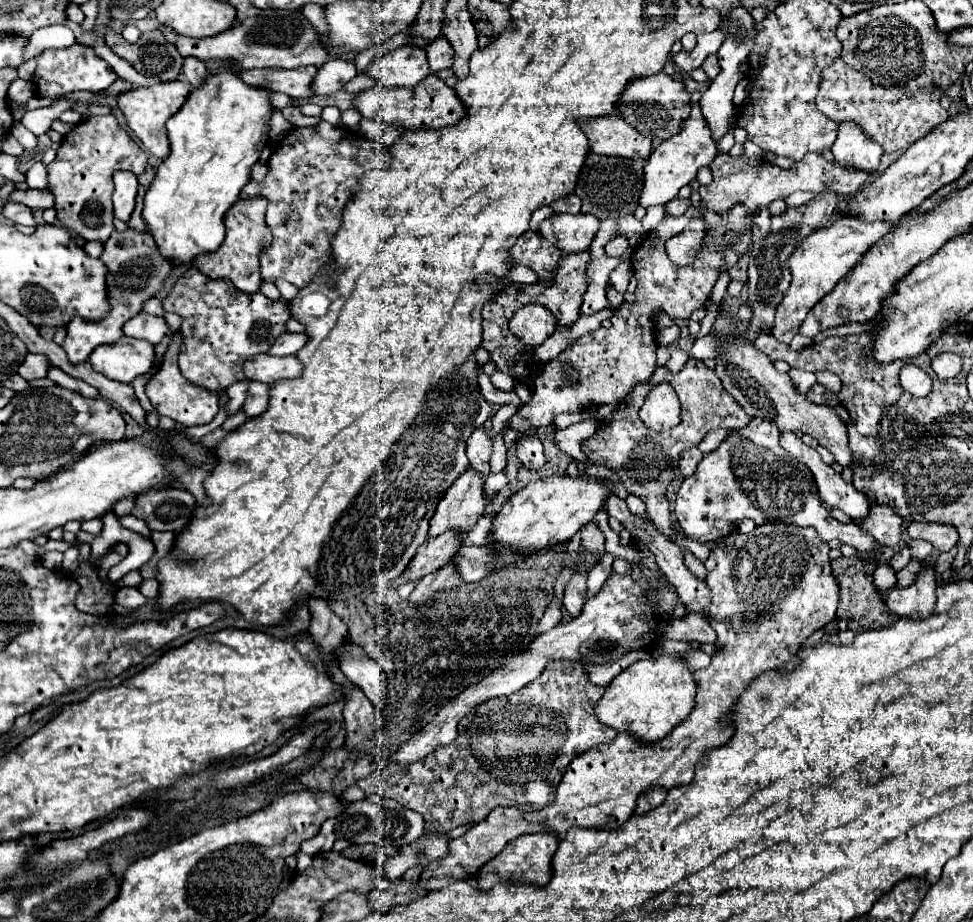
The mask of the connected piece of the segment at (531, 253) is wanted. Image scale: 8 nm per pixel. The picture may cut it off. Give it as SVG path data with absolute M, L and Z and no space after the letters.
M527 231L511 249L513 263L531 267L539 279L553 277L559 257L561 251L557 251L557 247L545 241L545 237L541 237L537 231Z

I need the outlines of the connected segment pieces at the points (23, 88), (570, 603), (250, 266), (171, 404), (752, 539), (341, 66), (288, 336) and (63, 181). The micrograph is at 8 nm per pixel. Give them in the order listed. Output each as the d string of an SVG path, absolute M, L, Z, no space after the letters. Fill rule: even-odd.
M20 78L13 81L7 91L7 96L9 100L15 102L12 104L12 108L15 110L12 111L14 121L21 121L28 100L34 96L33 92L29 89L27 81Z
M575 573L571 577L571 581L565 587L565 599L563 599L563 607L569 613L569 617L577 617L583 609L587 601L587 575L579 575Z
M255 197L249 201L237 201L233 209L229 209L229 213L225 215L227 235L225 235L221 249L217 249L215 253L197 257L193 265L201 273L205 273L209 279L227 279L243 293L257 293L263 283L261 271L259 271L261 267L259 255L265 249L265 245L271 243L271 231L265 223L265 207L267 207L267 201L263 197Z
M179 333L173 335L169 351L165 353L159 371L147 383L145 393L151 399L151 405L155 407L155 411L159 415L171 417L173 421L177 421L177 423L181 423L185 427L205 425L205 423L211 423L213 417L217 415L217 411L219 411L219 399L213 397L213 393L205 393L205 389L197 389L197 385L189 385L189 381L185 381L185 377L181 375L181 369L177 365L177 343L181 343L179 337L181 337Z
M765 523L757 525L755 531L749 535L737 533L721 537L711 545L711 555L705 561L705 567L707 567L705 583L713 593L709 621L717 633L717 641L713 645L715 653L711 655L709 667L693 673L697 681L697 697L691 715L659 743L641 745L637 739L633 739L633 735L619 733L611 743L597 745L595 749L589 749L589 753L575 757L555 791L555 801L545 809L539 811L521 811L517 807L493 809L485 821L475 823L463 837L451 841L449 857L445 857L445 861L435 861L433 865L429 865L429 869L421 873L419 885L425 891L441 889L453 881L469 881L475 885L471 877L475 877L475 873L479 873L479 869L487 861L501 853L501 849L519 835L551 831L561 841L569 827L619 827L623 825L625 819L631 817L631 813L635 811L637 797L647 789L657 785L663 789L671 789L675 785L689 785L695 771L691 769L691 761L695 767L703 751L725 745L725 741L731 739L733 725L727 725L729 717L725 715L729 715L729 711L735 707L739 695L749 687L749 683L769 669L783 669L791 673L799 665L797 653L805 645L807 637L835 619L835 611L839 605L839 585L837 579L831 575L829 545L819 539L815 529L809 527L801 529L783 523ZM725 545L729 545L731 551L723 551Z
M331 59L323 67L319 67L313 79L313 93L315 95L333 95L355 75L357 75L357 69L351 61Z
M283 333L281 337L277 337L277 341L269 347L269 355L277 355L277 357L285 357L285 355L295 355L303 345L307 343L307 335L305 333Z
M101 115L101 117L85 117L77 123L61 141L57 149L55 161L47 165L47 189L55 195L55 211L59 223L77 231L85 241L101 241L105 243L113 233L113 173L115 171L131 171L143 173L147 167L147 153L129 137L129 133L119 125L115 115Z

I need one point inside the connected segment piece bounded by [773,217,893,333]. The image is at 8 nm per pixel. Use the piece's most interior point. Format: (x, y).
(826, 255)

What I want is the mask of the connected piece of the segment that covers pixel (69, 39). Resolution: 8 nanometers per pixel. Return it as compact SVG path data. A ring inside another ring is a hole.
M53 25L53 27L43 27L37 29L33 33L33 37L29 37L27 49L23 59L33 59L35 55L39 55L43 49L61 49L61 47L69 47L75 41L75 35L69 27L65 25Z

